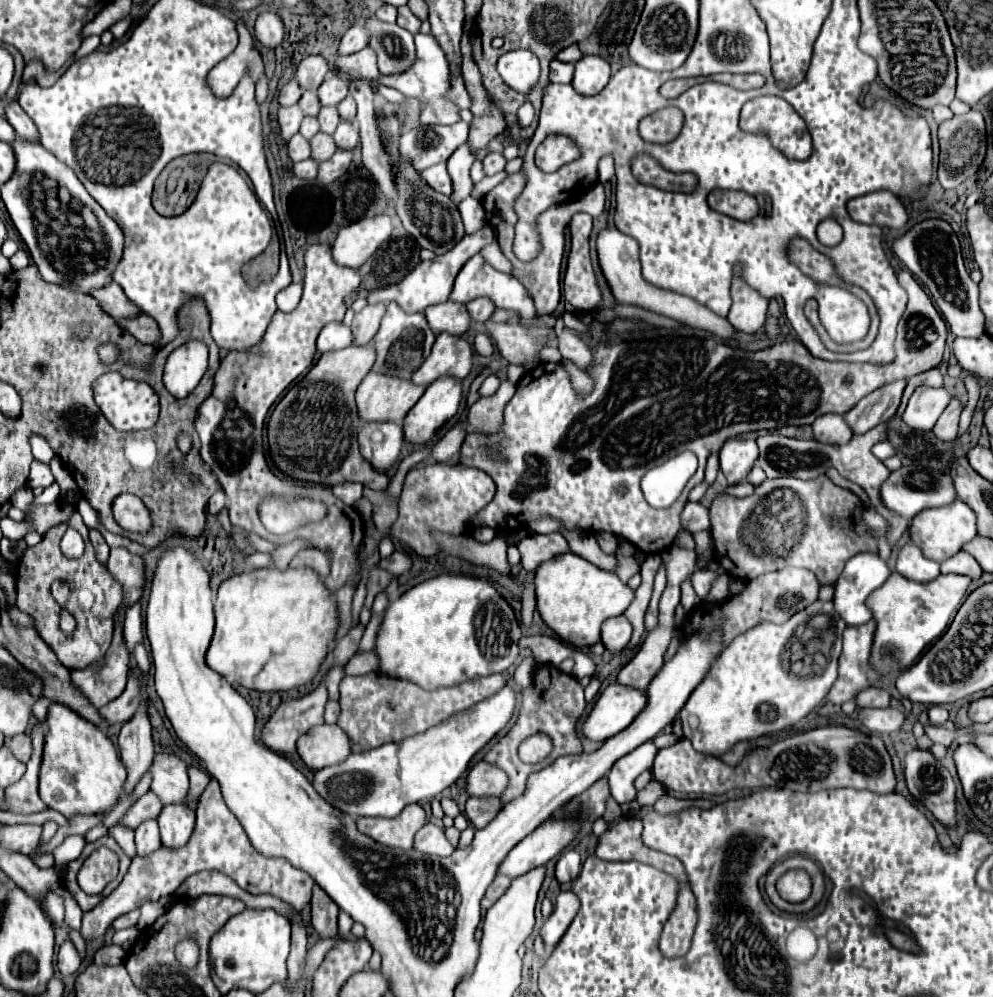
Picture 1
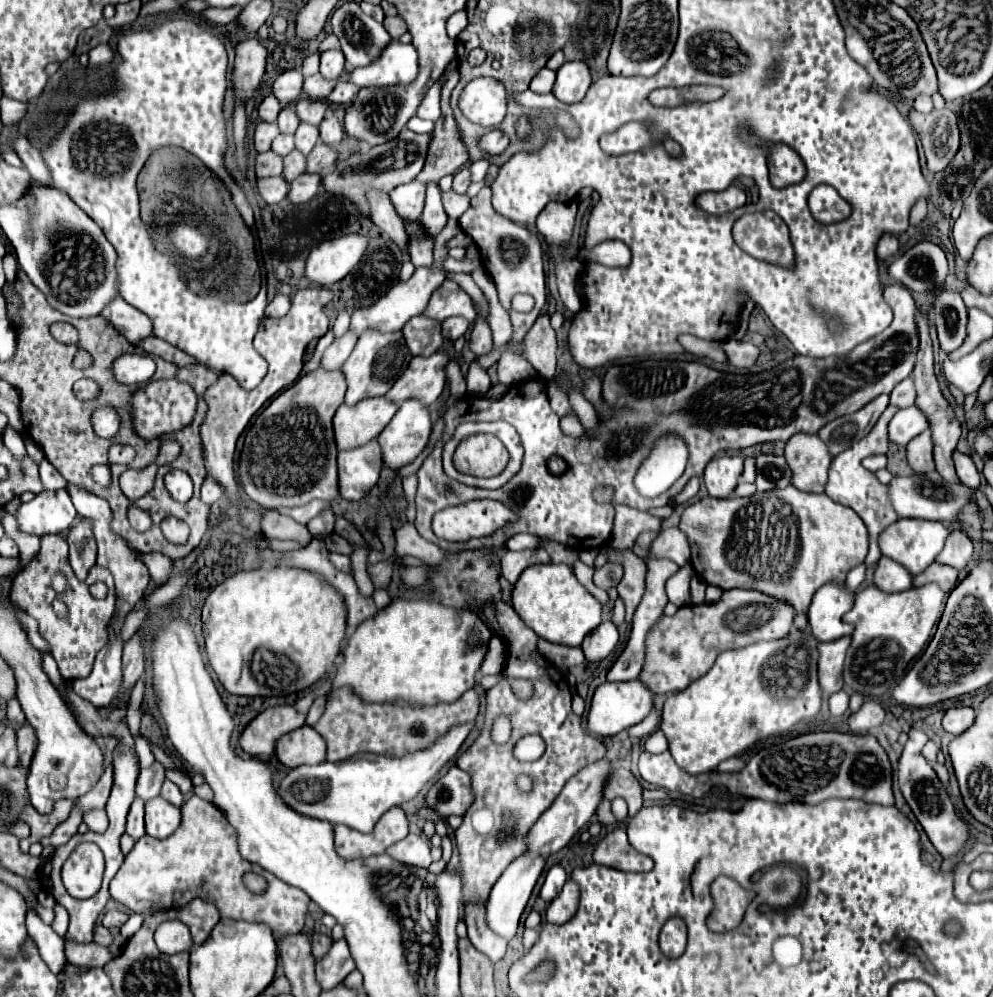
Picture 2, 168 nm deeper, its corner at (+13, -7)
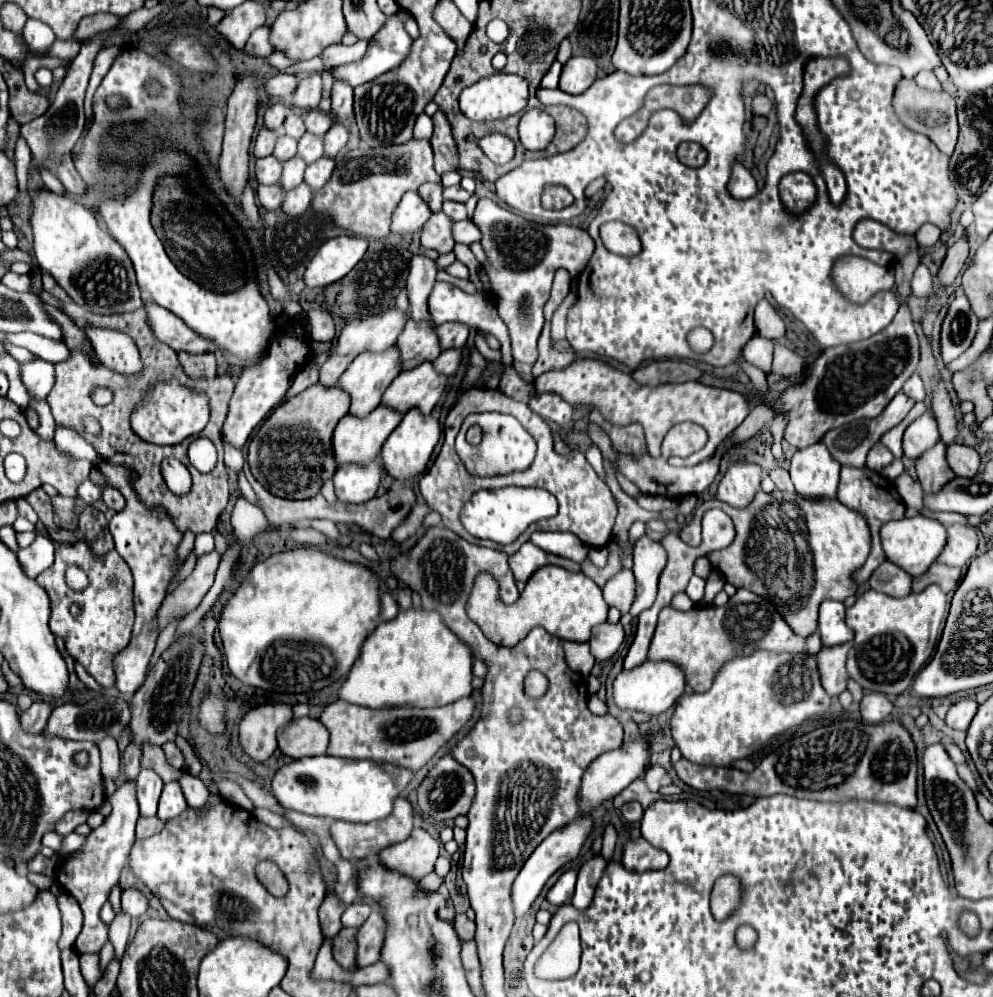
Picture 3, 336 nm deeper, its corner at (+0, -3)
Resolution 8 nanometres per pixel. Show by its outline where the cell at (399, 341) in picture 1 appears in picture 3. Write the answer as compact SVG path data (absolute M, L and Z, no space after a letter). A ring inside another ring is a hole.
M390 347L378 355L370 355L370 353L362 353L358 355L348 369L342 373L342 379L338 379L338 387L342 387L342 391L346 391L350 395L350 415L354 417L366 417L370 411L374 411L380 405L382 393L386 391L386 387L398 377L400 373L400 365L398 365L398 349Z

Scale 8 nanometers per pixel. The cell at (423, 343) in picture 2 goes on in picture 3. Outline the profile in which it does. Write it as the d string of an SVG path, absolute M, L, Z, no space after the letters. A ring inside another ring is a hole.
M408 321L396 341L396 347L400 351L402 369L414 369L424 361L434 361L440 355L438 337L434 335L432 323Z

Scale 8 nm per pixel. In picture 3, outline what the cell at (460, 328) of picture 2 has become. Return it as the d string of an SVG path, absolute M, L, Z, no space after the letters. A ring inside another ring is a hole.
M444 323L444 325L434 327L434 331L438 335L438 343L440 343L442 351L460 349L460 347L464 347L464 343L468 339L468 327L462 323Z

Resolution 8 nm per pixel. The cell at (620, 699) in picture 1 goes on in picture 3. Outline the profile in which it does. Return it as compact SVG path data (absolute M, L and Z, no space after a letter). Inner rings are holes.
M646 659L644 663L640 663L638 667L630 669L630 671L622 671L618 673L618 677L614 679L614 701L620 709L628 709L628 711L642 711L648 715L660 715L662 711L670 709L678 697L684 693L686 687L686 677L682 667L678 667L676 663L670 661L650 661Z

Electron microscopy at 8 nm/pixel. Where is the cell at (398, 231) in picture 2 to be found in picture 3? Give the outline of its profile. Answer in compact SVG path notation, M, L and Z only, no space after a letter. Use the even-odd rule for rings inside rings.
M416 255L410 263L410 275L406 281L408 301L410 301L410 319L420 323L428 321L428 295L436 281L436 263L424 255Z

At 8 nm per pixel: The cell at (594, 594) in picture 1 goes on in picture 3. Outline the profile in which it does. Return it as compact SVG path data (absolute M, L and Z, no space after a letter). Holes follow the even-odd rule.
M542 567L526 583L518 601L512 605L502 603L499 585L489 573L480 573L466 605L468 617L478 623L482 633L500 647L514 647L534 627L544 627L560 641L588 641L590 631L602 625L608 615L608 605L602 597L602 589L584 573L572 573L560 567Z

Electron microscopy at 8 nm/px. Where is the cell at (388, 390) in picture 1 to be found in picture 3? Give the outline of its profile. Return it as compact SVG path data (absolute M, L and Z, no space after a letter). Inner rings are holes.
M380 405L376 407L368 417L364 419L352 419L352 415L344 415L340 419L340 423L334 429L332 435L332 449L334 449L334 459L338 463L338 467L342 467L344 463L368 463L374 461L380 455L380 449L384 445L384 441L388 439L388 435L398 427L402 415L394 413L392 409Z

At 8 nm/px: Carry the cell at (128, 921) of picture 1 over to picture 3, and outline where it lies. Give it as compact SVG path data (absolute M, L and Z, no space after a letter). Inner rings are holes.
M126 889L122 891L122 909L128 911L132 917L140 917L148 909L148 899L140 889Z

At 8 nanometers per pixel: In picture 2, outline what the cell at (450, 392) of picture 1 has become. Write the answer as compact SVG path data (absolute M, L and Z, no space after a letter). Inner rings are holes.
M417 399L403 401L391 423L379 435L385 465L391 469L401 469L411 463L425 449L431 427L427 405Z

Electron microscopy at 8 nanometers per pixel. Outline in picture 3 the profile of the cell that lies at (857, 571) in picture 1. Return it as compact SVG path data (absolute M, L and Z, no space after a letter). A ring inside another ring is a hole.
M832 599L822 601L820 617L818 617L818 631L820 631L824 647L834 647L834 645L852 641L854 633L846 629L844 605L840 601L832 601Z

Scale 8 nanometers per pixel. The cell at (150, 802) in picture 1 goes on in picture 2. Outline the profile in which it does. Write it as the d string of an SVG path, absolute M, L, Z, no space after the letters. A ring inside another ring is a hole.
M155 761L149 769L141 769L139 779L137 779L137 787L135 787L135 795L143 801L157 797L161 791L163 779L165 779L165 769L159 761Z

